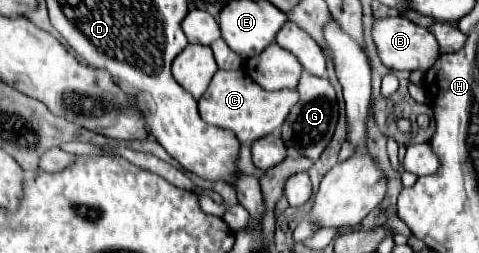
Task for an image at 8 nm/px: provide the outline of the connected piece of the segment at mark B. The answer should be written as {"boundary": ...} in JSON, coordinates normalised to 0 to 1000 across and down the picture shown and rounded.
{"boundary":[[[810,67],[810,75],[789,75],[777,115],[777,154],[789,186],[789,217],[797,249],[814,273],[827,281],[894,281],[919,225],[914,170],[906,138],[889,107],[877,107],[860,91],[848,67]]]}

